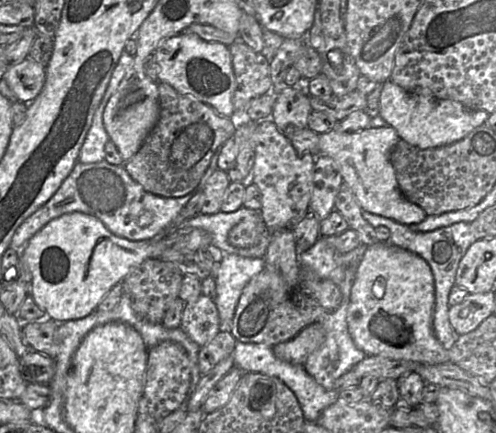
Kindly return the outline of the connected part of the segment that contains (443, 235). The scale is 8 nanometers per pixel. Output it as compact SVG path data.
M363 211L364 219L374 228L386 227L390 232L389 242L422 257L430 266L435 285L435 306L432 317L432 328L435 337L442 345L450 345L456 340L449 321L448 298L452 287L455 285L456 271L462 257L472 243L476 241L471 231L471 223L459 222L447 227L442 227L429 232L415 232L409 226L400 224L392 219Z

